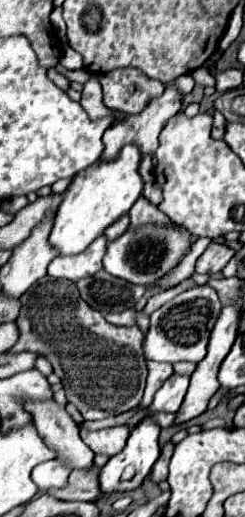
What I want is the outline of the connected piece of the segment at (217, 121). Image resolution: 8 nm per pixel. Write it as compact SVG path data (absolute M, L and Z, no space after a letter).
M220 111L214 113L214 125L212 125L212 137L214 139L224 139L224 133L226 133L226 119Z

